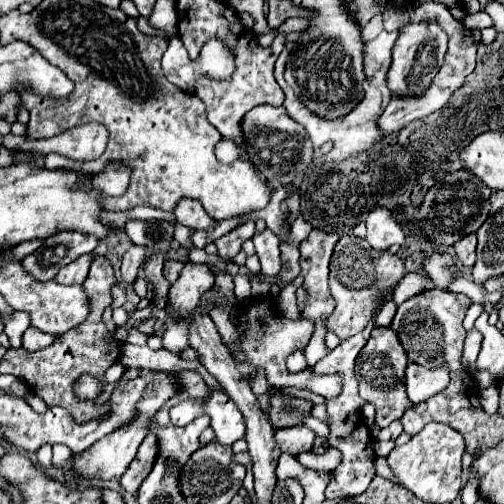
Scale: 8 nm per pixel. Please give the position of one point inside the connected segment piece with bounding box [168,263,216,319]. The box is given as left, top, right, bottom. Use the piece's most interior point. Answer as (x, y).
(185, 294)

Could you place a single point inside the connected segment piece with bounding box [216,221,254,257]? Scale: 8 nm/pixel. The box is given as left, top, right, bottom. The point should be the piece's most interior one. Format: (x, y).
(229, 245)

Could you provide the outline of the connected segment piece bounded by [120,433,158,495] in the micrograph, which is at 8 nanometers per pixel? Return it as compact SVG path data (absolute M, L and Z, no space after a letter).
M148 433L146 439L142 441L134 461L130 463L128 471L120 477L120 483L126 491L130 491L132 495L138 493L142 481L148 477L148 473L152 471L154 463L156 463L156 457L158 457L158 439L154 433Z

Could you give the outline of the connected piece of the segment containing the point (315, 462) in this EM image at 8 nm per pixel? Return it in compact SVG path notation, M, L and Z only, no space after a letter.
M328 449L324 455L314 455L314 453L302 453L298 455L298 461L304 465L304 467L310 467L310 469L316 469L316 471L332 471L336 469L336 463L340 461L340 453L336 453L334 449Z

